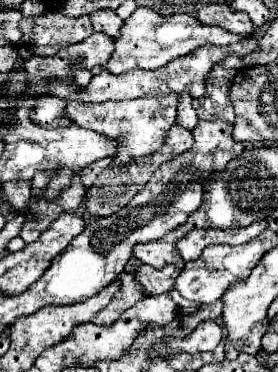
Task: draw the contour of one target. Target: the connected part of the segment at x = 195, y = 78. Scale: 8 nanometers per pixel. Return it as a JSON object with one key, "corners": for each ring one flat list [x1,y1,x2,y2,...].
{"corners":[[200,46,194,52,190,52,182,58,176,58,172,64,166,64,164,68,158,68,158,70,140,70,140,68,136,68,136,70,128,70,128,72,118,74,118,76,102,70,82,90,76,90,74,86,70,86,66,82,48,82,44,88,46,88,46,94,52,94,52,96,58,96,58,98,64,98,64,100,78,100,78,102,126,100,126,98,140,98,144,94,170,94,170,92,178,92,178,94,186,92,192,98,200,98,200,96,204,96,206,78,210,74,210,70,214,68,214,64,222,62,230,54,232,54,230,46]]}

